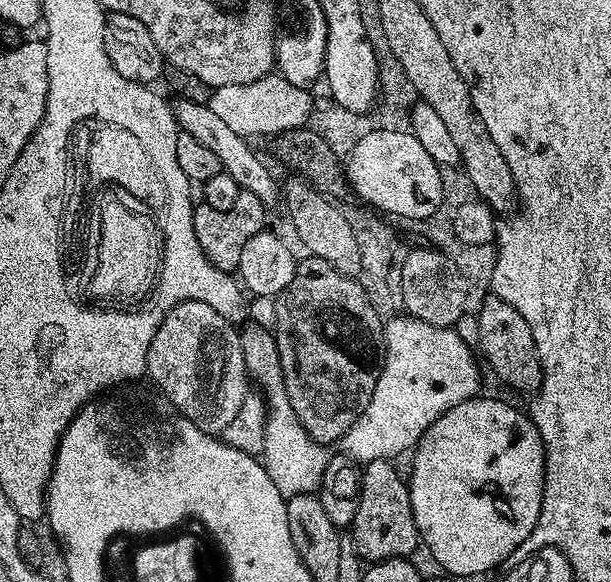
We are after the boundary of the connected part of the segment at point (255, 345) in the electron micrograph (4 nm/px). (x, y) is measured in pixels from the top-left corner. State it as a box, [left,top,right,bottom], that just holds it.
[239,324,331,500]

